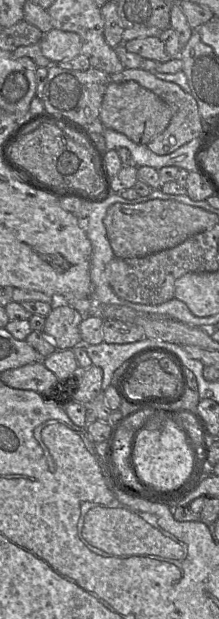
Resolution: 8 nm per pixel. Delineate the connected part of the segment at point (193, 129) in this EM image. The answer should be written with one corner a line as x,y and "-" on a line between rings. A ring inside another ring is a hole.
125,68
121,72
110,75
110,79
115,83
135,81
142,87
156,94
172,109
172,118
168,127
147,144
147,147
155,154
171,154
184,144
199,137
202,130
202,118
199,114
197,102
191,93
185,92
179,85
158,79
153,73
141,69

